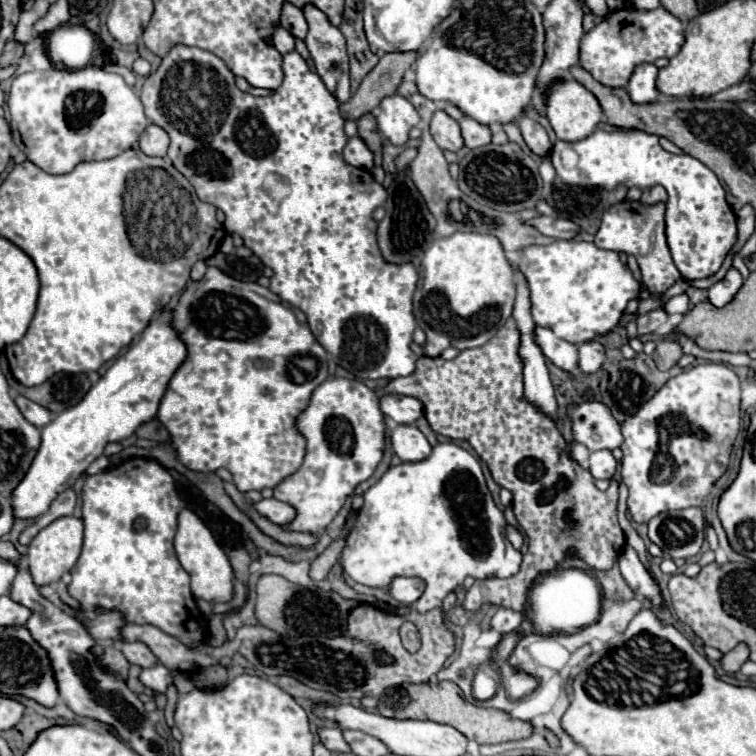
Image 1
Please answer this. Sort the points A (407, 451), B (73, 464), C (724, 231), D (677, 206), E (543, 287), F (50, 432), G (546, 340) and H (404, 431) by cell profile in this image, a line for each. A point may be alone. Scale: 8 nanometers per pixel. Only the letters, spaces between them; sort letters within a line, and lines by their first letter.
A H
B F
C D
E
G

